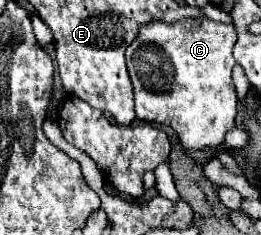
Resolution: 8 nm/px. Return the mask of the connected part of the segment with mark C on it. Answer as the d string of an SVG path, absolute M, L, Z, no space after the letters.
M189 17L175 23L149 21L139 27L137 39L127 47L125 59L129 77L135 91L135 113L141 121L151 121L159 125L169 125L175 129L179 141L187 149L217 147L229 129L235 127L235 85L231 79L231 69L235 59L231 55L237 43L237 31L229 23L213 21L209 17Z

